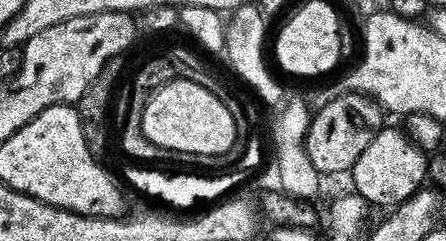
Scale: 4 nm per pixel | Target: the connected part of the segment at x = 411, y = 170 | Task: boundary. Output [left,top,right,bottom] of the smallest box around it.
[348,124,428,208]

